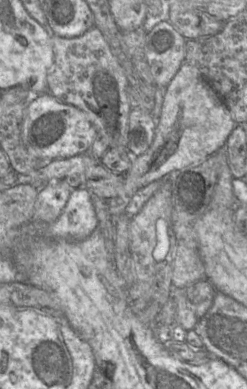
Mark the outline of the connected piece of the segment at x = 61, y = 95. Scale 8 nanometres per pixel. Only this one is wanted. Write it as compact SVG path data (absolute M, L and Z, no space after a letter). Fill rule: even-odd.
M93 26L83 35L73 38L52 35L54 63L48 73L48 91L61 102L83 110L94 125L99 136L107 140L110 147L128 148L129 114L132 109L127 95L129 81L118 59L101 31Z

